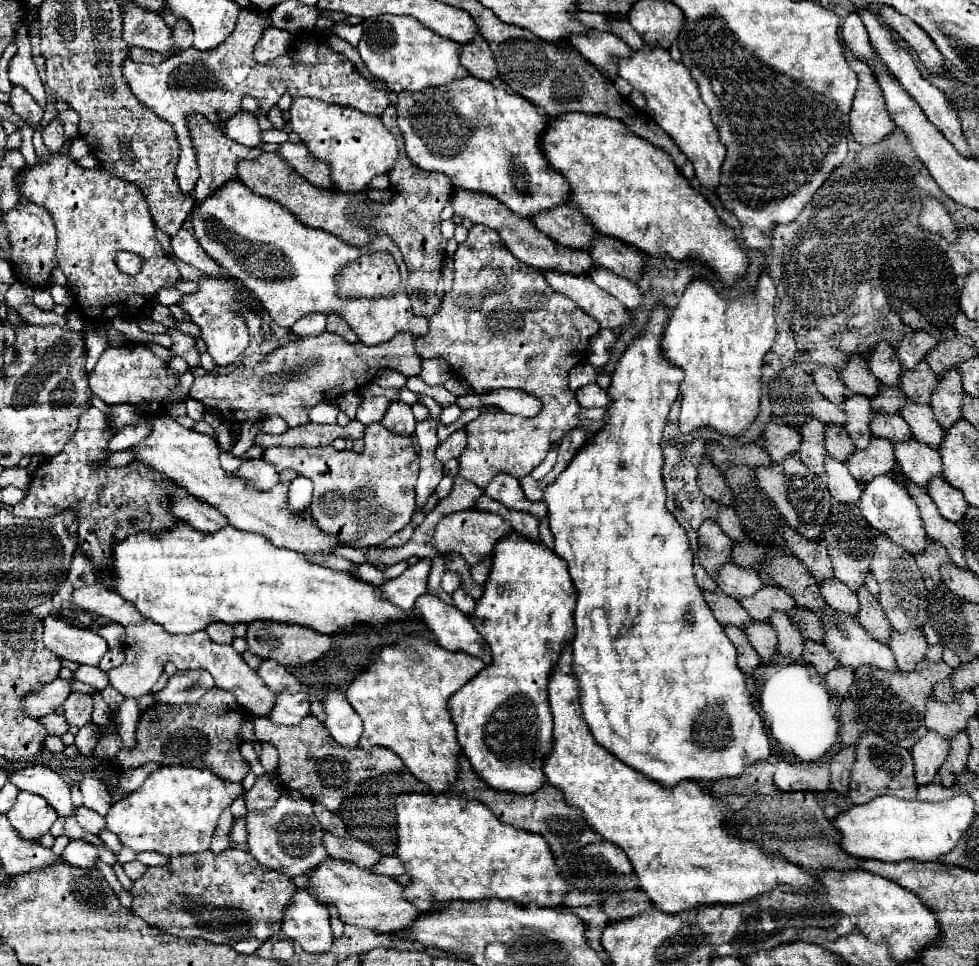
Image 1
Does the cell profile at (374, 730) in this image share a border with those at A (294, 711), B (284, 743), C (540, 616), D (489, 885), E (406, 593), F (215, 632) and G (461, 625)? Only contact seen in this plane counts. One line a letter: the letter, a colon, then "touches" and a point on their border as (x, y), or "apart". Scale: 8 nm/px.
A: apart
B: touches (386, 748)
C: touches (450, 712)
D: touches (441, 793)
E: apart
F: apart
G: touches (457, 651)

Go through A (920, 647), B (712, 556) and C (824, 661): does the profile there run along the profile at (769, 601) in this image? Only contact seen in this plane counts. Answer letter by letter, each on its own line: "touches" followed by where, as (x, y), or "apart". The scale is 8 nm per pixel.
A: apart
B: apart
C: apart

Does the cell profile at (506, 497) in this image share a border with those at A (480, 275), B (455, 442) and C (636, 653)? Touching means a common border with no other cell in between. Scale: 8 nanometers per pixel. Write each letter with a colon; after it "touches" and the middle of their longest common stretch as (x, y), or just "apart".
A: touches (500, 474)
B: apart
C: touches (547, 509)

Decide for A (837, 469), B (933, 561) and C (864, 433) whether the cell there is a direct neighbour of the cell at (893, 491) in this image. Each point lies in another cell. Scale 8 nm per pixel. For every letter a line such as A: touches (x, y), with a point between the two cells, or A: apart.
A: touches (860, 494)
B: touches (925, 549)
C: apart

